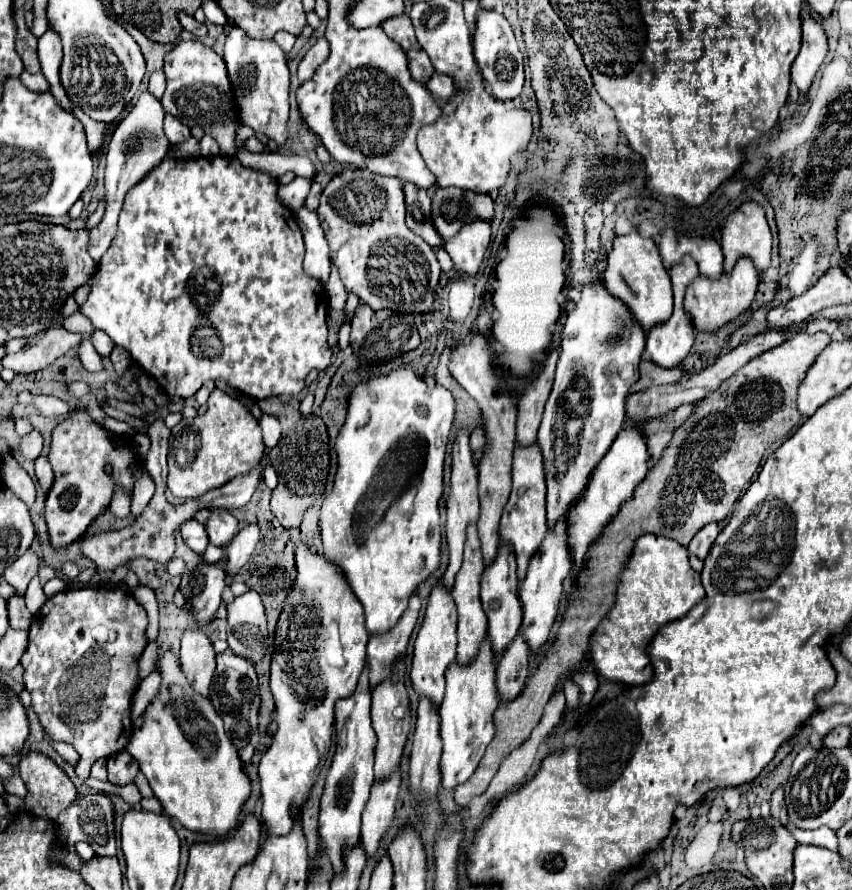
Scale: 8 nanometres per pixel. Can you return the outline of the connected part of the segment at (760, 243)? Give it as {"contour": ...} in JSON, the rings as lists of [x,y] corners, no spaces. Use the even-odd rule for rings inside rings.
{"contour":[[[744,203],[736,213],[732,213],[726,219],[724,229],[722,229],[722,251],[724,251],[724,273],[732,273],[740,257],[748,257],[760,275],[768,271],[770,261],[772,261],[770,259],[772,235],[770,235],[770,227],[766,223],[762,207],[758,207],[756,203]]]}

